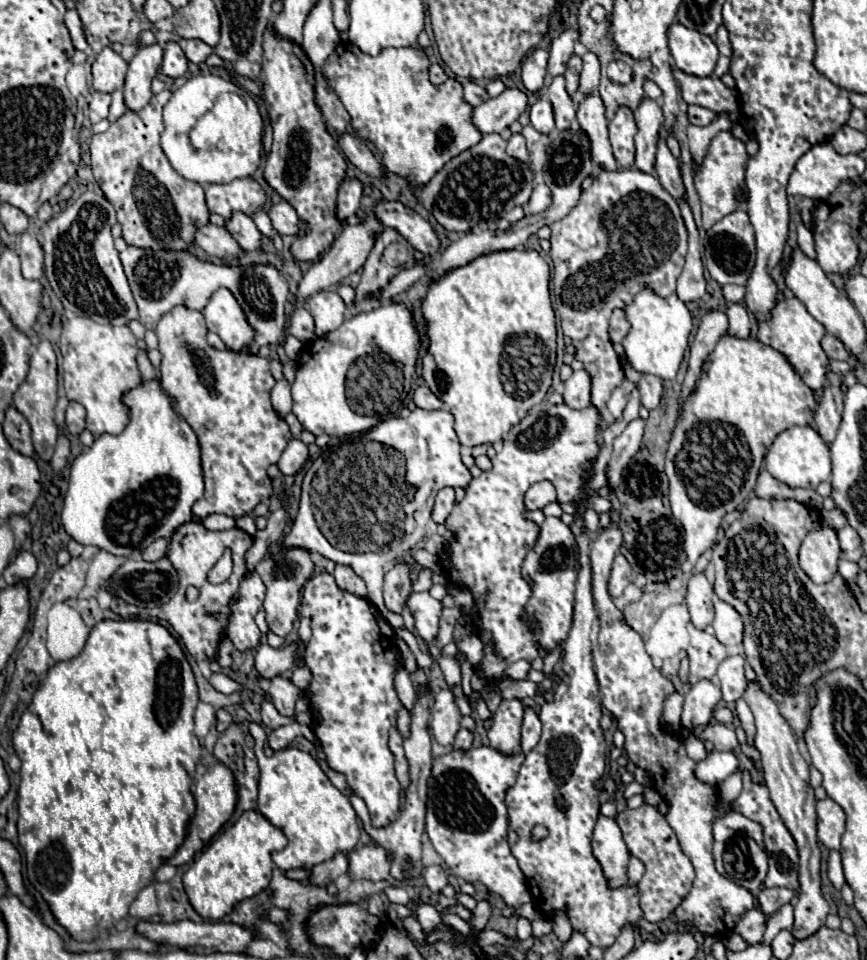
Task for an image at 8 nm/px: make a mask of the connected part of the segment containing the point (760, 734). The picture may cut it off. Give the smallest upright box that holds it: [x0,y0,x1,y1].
[744,682,828,940]

